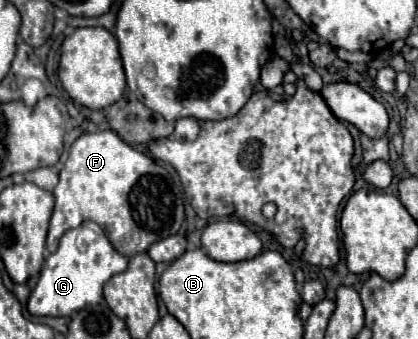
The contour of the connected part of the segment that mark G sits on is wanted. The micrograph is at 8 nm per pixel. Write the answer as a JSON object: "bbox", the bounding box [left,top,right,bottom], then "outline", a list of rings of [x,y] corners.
{"bbox":[27,221,129,317],"outline":[[[85,221],[77,229],[69,229],[61,237],[57,251],[45,259],[27,309],[34,316],[67,317],[73,311],[81,311],[81,307],[97,305],[103,299],[103,285],[113,275],[125,271],[127,263],[129,259],[113,249],[103,229],[93,221]]]}

